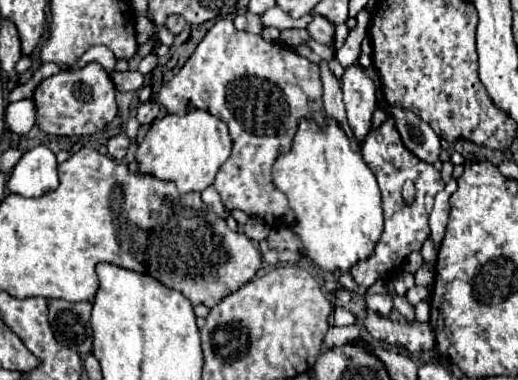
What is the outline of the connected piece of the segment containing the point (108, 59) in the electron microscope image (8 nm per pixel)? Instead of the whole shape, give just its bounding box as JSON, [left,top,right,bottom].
[72,46,116,74]

